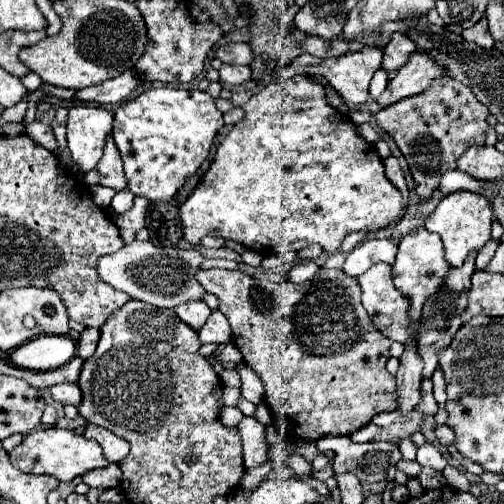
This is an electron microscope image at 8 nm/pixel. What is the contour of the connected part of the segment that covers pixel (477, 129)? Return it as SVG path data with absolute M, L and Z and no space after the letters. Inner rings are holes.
M448 78L432 80L430 90L380 110L374 120L378 128L394 138L400 152L408 160L420 200L430 200L432 192L440 184L440 176L444 176L448 170L454 170L456 160L470 146L484 146L488 114L488 108L476 100L474 92L468 86L464 86L460 80Z

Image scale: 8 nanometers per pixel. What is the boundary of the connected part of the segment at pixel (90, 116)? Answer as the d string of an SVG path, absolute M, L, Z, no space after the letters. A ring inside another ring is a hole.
M72 106L68 110L68 150L84 172L96 168L102 158L112 120L114 114L102 106Z

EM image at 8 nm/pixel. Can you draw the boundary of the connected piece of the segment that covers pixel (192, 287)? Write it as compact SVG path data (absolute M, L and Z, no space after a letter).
M134 240L122 250L102 256L98 262L98 274L116 290L126 292L134 300L148 302L158 308L176 308L188 300L202 300L206 294L204 288L196 282L196 272L200 270L204 256L200 250L176 250L176 248L158 248L152 242Z

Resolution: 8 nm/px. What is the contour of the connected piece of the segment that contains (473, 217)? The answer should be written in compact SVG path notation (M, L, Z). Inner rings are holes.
M454 192L452 196L442 198L438 208L426 220L426 230L436 232L442 238L444 250L446 250L446 260L454 268L464 264L470 250L480 252L480 248L492 238L490 236L490 226L492 226L490 204L484 196L474 194L474 192Z

